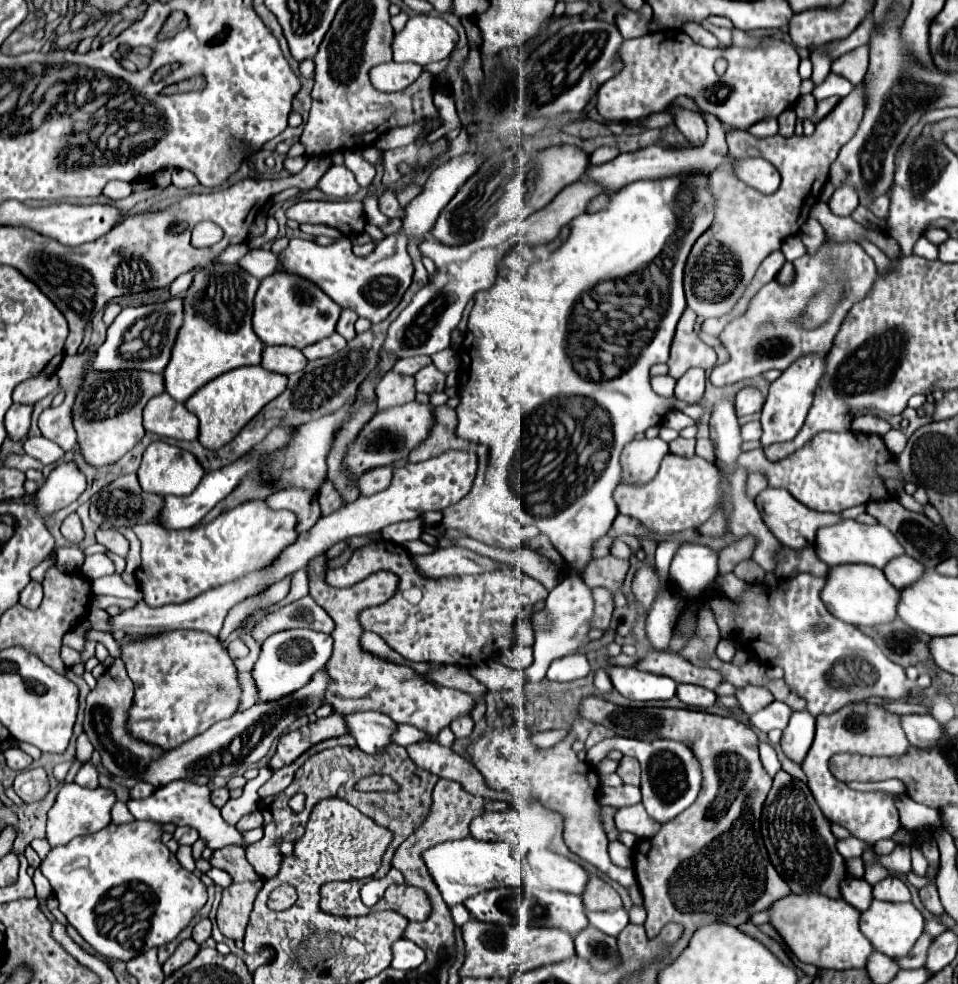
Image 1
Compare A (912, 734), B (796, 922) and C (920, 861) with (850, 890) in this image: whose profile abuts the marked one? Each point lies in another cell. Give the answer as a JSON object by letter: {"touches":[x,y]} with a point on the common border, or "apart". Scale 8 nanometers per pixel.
{"A":"apart","B":{"touches":[850,904]},"C":"apart"}

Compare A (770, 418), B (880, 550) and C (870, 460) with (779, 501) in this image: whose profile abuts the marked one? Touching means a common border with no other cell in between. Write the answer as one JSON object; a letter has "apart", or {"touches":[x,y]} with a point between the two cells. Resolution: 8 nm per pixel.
{"A":"apart","B":{"touches":[824,526]},"C":{"touches":[802,503]}}

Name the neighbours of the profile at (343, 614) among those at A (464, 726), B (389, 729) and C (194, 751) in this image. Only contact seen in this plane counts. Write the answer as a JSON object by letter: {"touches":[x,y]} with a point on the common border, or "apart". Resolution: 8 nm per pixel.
{"A":{"touches":[457,717]},"B":{"touches":[382,713]},"C":{"touches":[326,686]}}

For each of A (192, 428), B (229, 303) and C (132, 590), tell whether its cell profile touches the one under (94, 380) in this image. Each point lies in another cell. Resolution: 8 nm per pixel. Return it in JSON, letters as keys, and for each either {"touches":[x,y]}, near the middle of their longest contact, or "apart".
{"A":{"touches":[144,408]},"B":{"touches":[163,381]},"C":"apart"}

